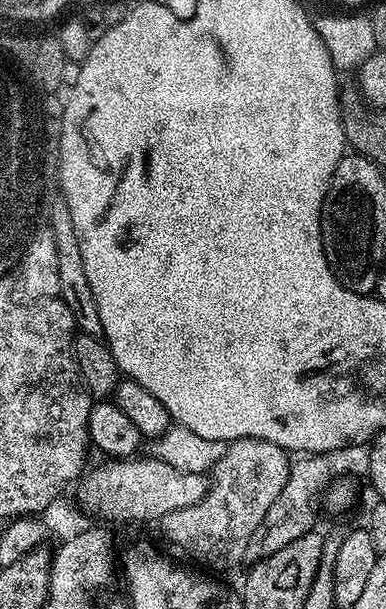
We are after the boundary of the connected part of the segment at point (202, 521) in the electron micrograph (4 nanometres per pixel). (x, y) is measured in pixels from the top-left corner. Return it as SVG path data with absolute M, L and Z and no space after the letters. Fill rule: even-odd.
M237 439L227 444L227 452L217 460L209 472L210 483L208 493L201 501L185 509L169 512L161 520L163 535L169 542L185 551L197 562L213 569L229 569L244 560L245 549L249 545L249 537L257 530L257 525L269 513L269 505L277 501L277 493L285 489L285 481L289 477L292 460L283 448L273 445L273 441L260 439Z

